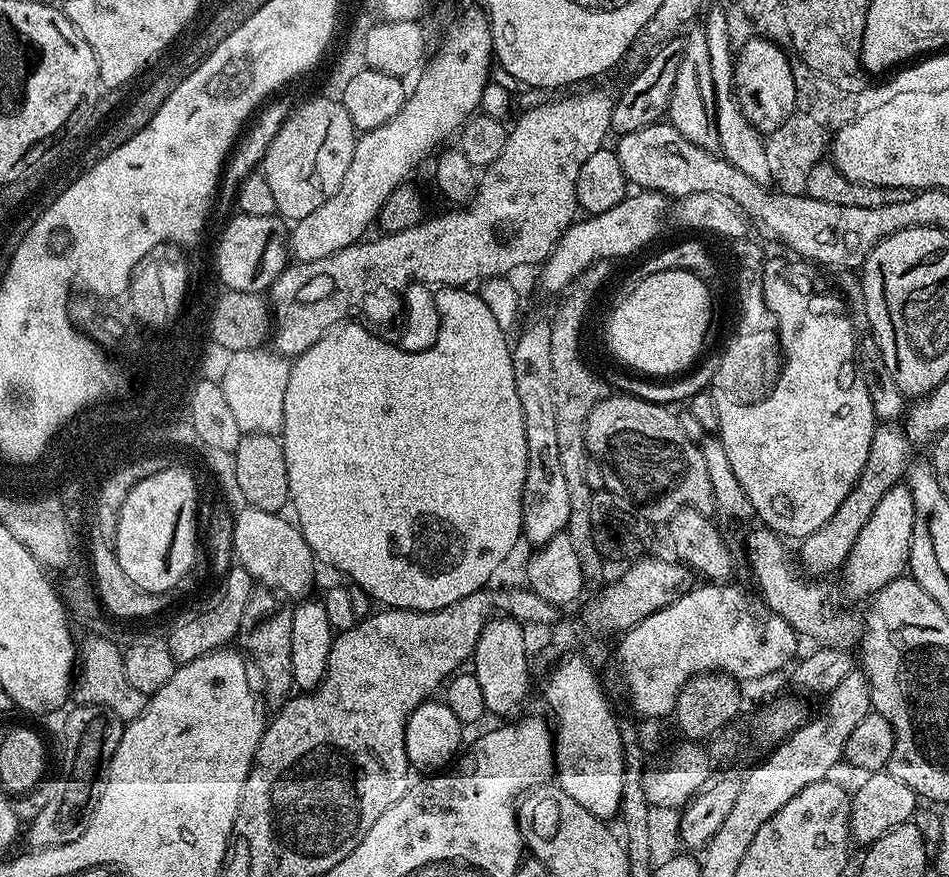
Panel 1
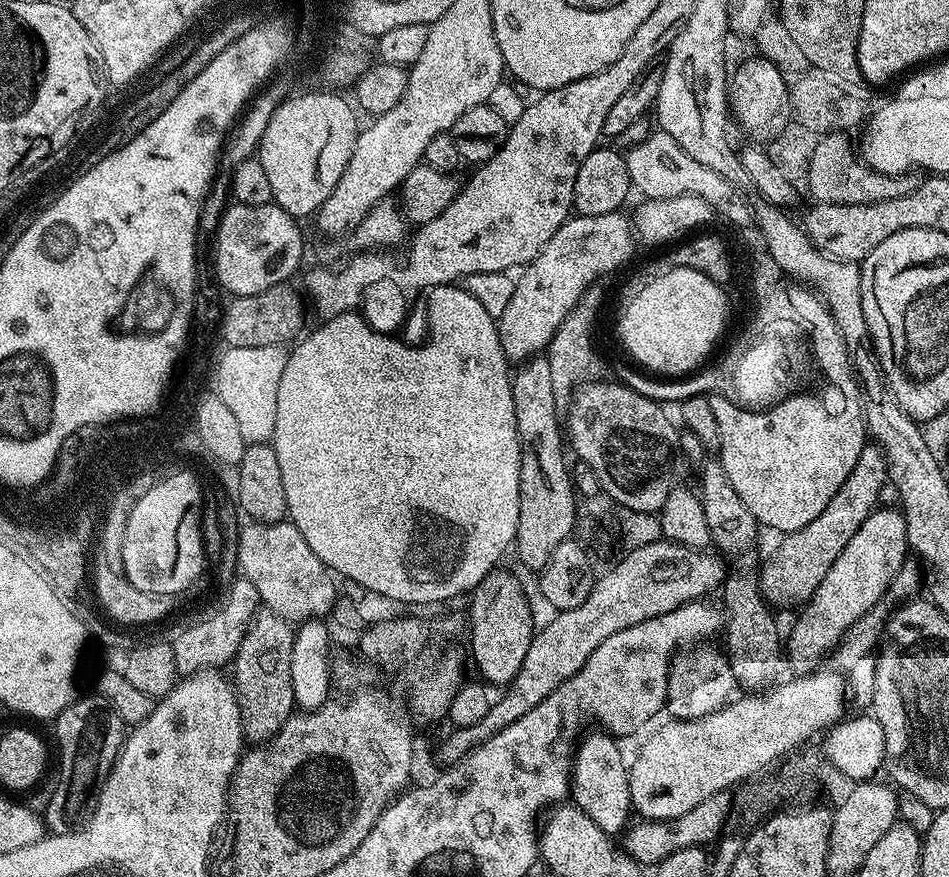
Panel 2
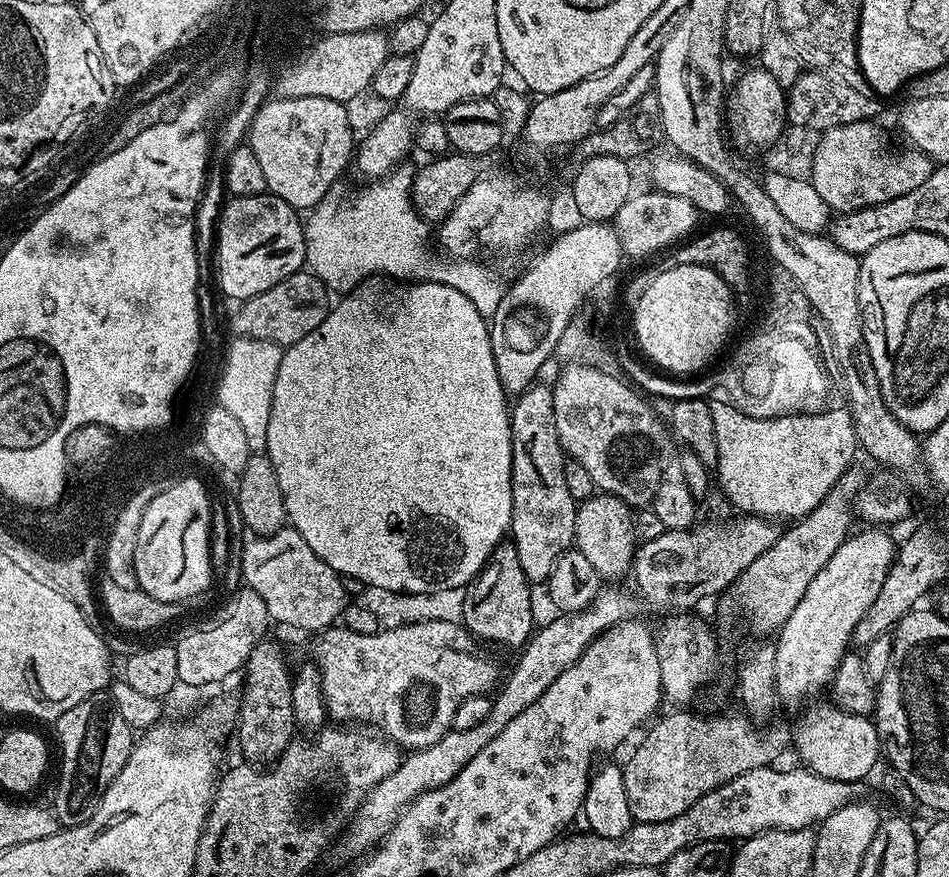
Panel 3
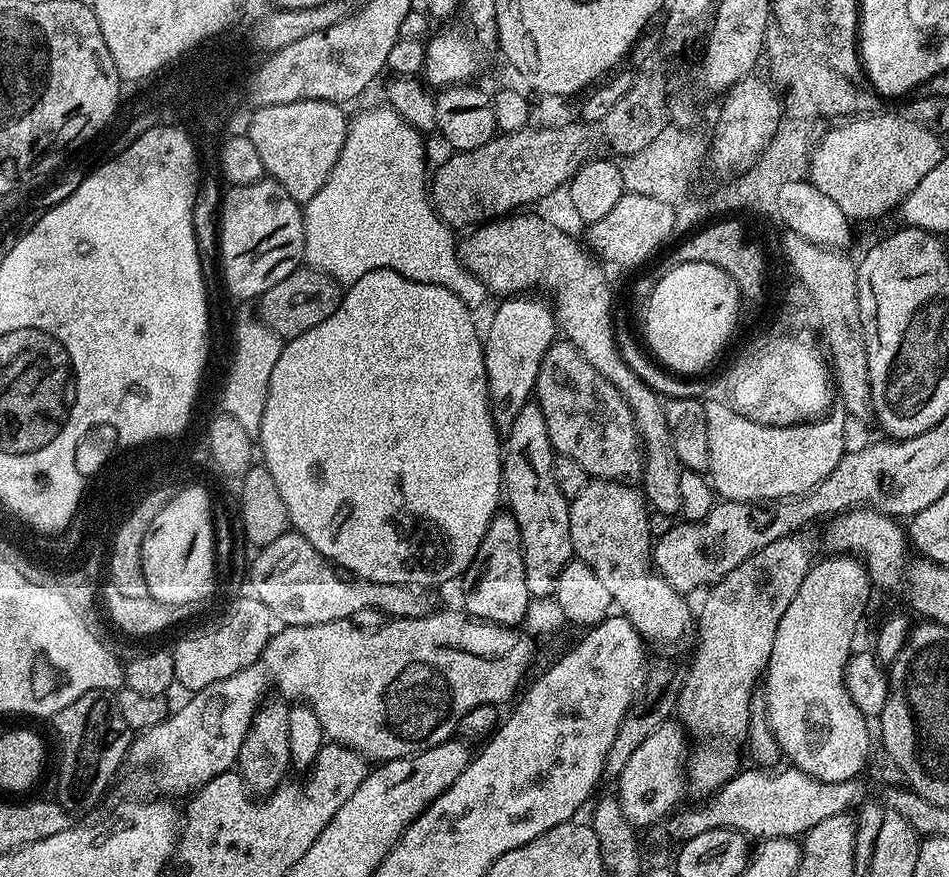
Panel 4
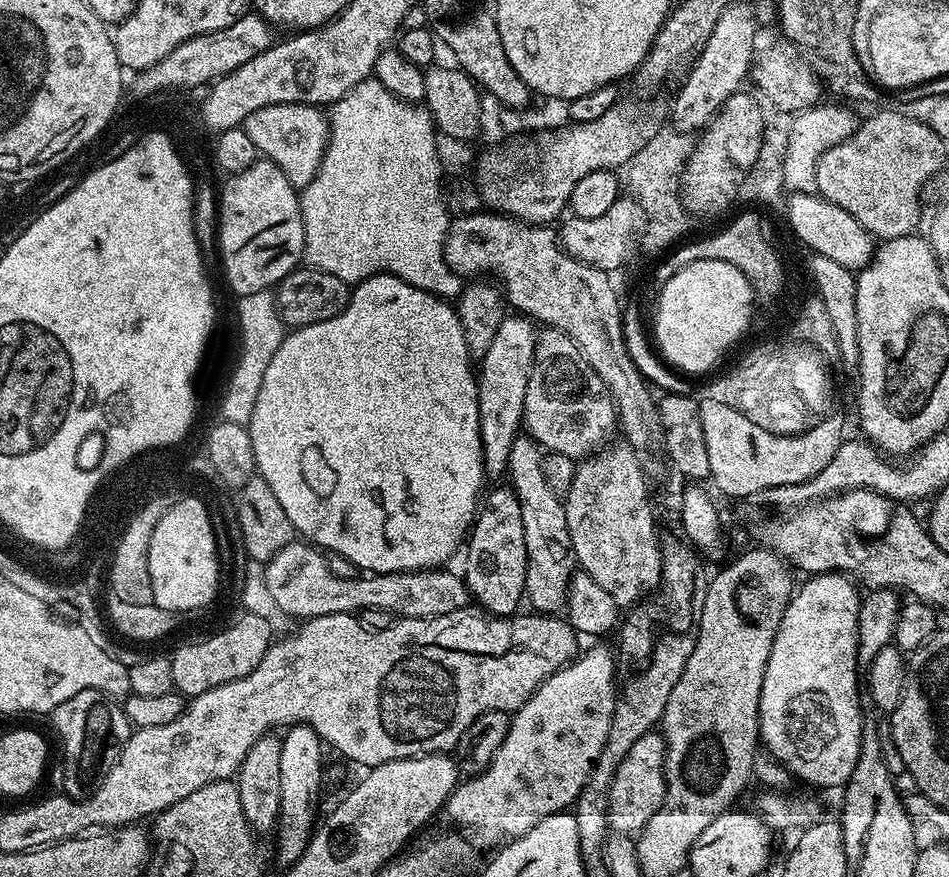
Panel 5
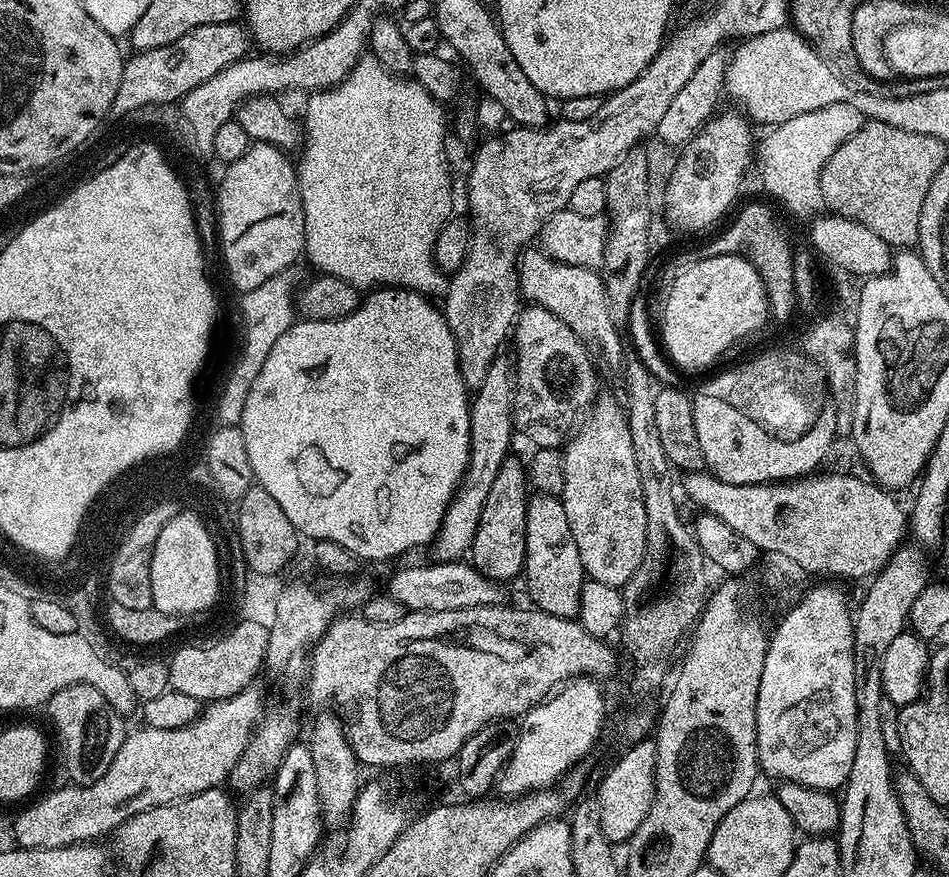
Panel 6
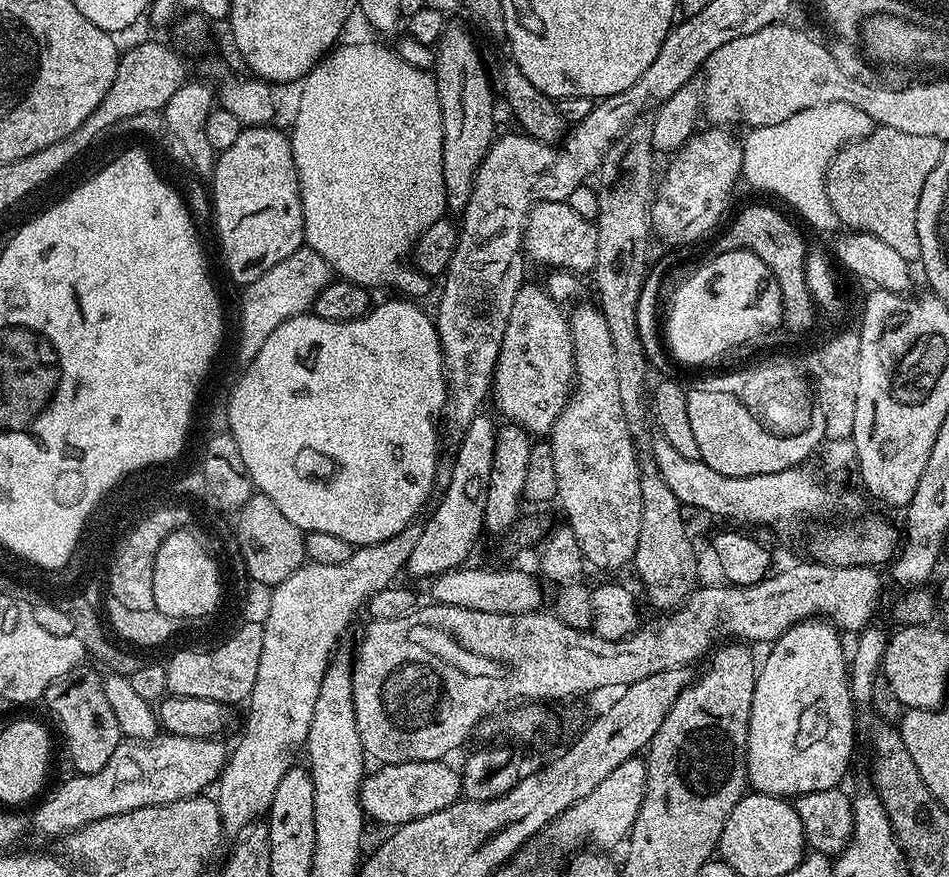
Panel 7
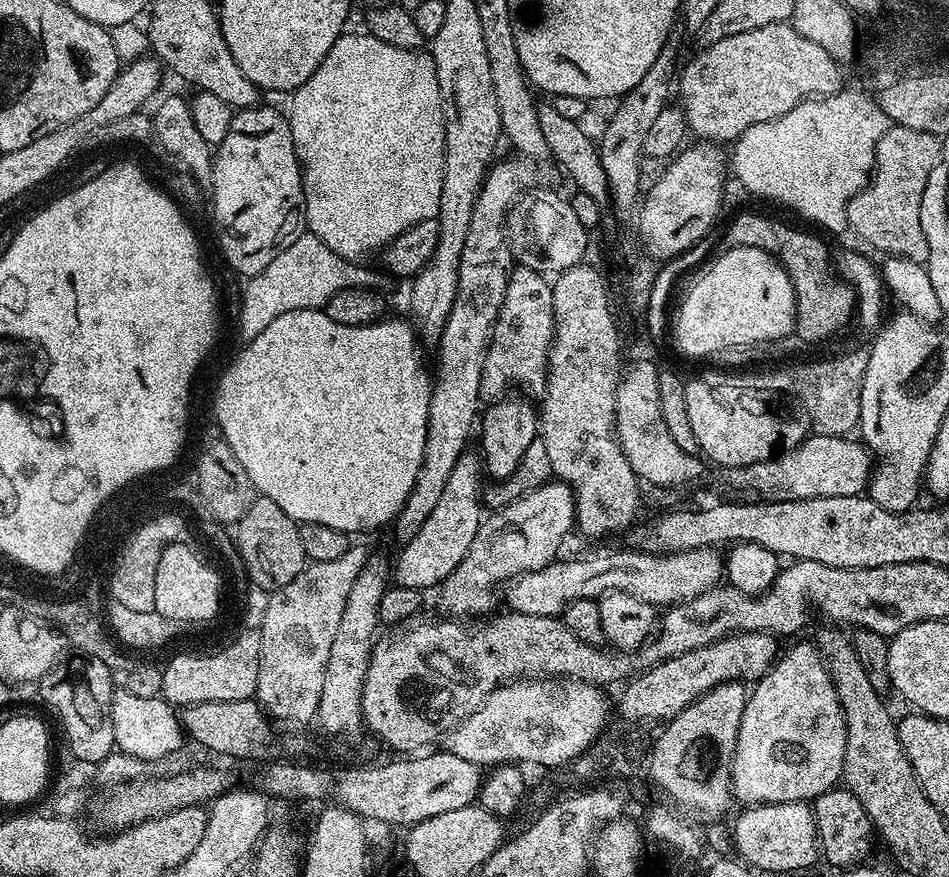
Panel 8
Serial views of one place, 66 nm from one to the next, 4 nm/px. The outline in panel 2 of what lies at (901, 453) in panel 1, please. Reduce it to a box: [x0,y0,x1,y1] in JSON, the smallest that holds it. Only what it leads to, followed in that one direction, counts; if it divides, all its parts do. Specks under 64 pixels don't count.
[759,442,888,605]

